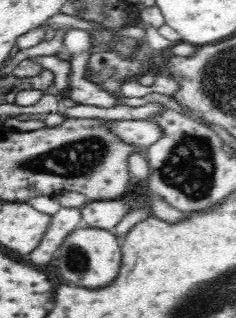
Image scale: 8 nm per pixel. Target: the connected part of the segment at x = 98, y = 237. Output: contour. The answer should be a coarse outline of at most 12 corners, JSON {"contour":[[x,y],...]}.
{"contour":[[80,226],[54,265],[65,281],[103,289],[121,269],[118,239]]}

